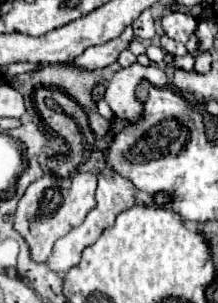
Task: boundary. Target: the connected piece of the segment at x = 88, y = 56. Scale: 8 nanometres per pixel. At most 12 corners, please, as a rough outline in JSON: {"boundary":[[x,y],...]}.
{"boundary":[[132,27],[90,47],[74,61],[82,69],[108,67],[134,41]]}

